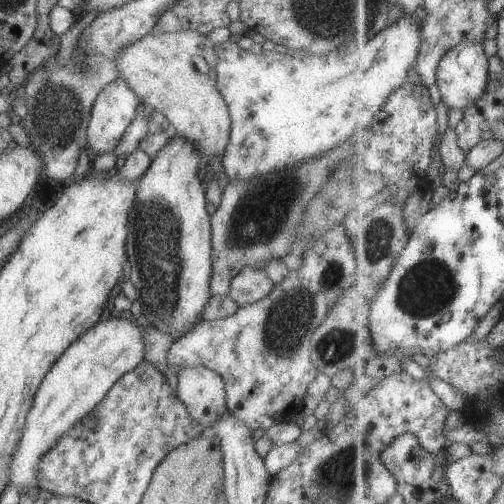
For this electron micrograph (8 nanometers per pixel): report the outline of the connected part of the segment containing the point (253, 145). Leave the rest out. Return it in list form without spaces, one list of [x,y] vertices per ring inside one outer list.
[[[398,12],[392,23],[369,42],[349,42],[319,55],[319,58],[293,49],[287,49],[283,54],[275,50],[253,54],[229,40],[214,44],[217,92],[223,97],[230,116],[227,144],[221,156],[228,182],[275,172],[297,160],[326,152],[349,140],[356,131],[365,132],[390,94],[407,82],[407,72],[415,68],[422,49],[422,34],[423,25],[419,17]]]

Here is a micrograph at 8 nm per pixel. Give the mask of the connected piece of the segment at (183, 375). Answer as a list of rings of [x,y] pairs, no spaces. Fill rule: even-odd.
[[[194,366],[177,369],[176,379],[176,397],[200,424],[200,434],[210,435],[212,422],[227,413],[221,377],[207,367]]]

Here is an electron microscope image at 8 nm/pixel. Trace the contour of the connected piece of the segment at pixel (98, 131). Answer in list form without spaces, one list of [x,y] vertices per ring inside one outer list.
[[[121,77],[106,84],[90,108],[86,146],[99,155],[111,153],[124,128],[137,114],[138,100]]]

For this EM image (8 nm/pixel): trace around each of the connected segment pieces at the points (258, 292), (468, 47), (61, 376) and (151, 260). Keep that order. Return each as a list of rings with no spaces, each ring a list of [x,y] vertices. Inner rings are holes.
[[[242,268],[231,280],[228,293],[237,307],[265,298],[273,283],[262,269]]]
[[[460,42],[447,52],[439,63],[436,84],[440,90],[441,100],[449,108],[457,108],[464,112],[469,105],[473,105],[486,93],[487,82],[489,82],[489,58],[485,54],[482,42]]]
[[[109,317],[108,319],[101,319],[101,320],[97,321],[93,326],[90,326],[81,336],[79,336],[79,338],[76,338],[69,346],[67,346],[67,348],[61,353],[61,356],[55,361],[55,364],[53,364],[53,366],[47,371],[47,374],[43,377],[43,380],[40,382],[39,388],[35,391],[35,394],[34,394],[33,400],[32,400],[31,408],[28,410],[28,413],[27,413],[27,416],[26,416],[26,421],[24,422],[24,427],[23,427],[23,430],[22,430],[21,438],[19,439],[19,442],[17,443],[15,452],[11,455],[11,460],[10,460],[10,465],[9,465],[9,474],[8,474],[8,484],[6,485],[6,488],[10,488],[10,487],[7,487],[7,486],[11,485],[14,488],[16,488],[16,490],[18,491],[18,493],[20,495],[25,489],[28,489],[29,487],[32,487],[33,485],[37,485],[38,480],[36,479],[36,474],[37,474],[37,463],[38,463],[39,457],[41,457],[43,453],[47,452],[50,449],[50,446],[54,445],[58,441],[58,438],[67,429],[70,429],[70,426],[76,420],[79,420],[79,419],[83,418],[83,416],[87,415],[88,412],[91,410],[91,407],[95,406],[105,396],[107,390],[109,390],[111,388],[111,385],[113,385],[114,382],[122,374],[125,374],[127,371],[130,371],[131,369],[134,369],[135,366],[137,366],[139,364],[139,362],[141,362],[142,360],[143,360],[143,327],[139,326],[139,324],[135,324],[135,322],[133,320],[128,320],[128,319],[121,318],[121,317],[118,317],[118,318]]]
[[[173,134],[172,137],[169,137],[169,140],[167,140],[165,146],[157,151],[153,158],[151,158],[151,162],[145,169],[145,172],[133,182],[135,198],[134,201],[131,201],[131,206],[127,215],[128,221],[126,222],[125,239],[126,260],[129,262],[129,280],[138,292],[136,301],[141,306],[140,314],[143,314],[148,324],[157,329],[159,332],[170,333],[173,340],[181,337],[183,333],[186,333],[191,328],[191,326],[196,325],[201,320],[204,320],[202,308],[205,306],[207,299],[210,297],[208,286],[210,284],[210,272],[212,267],[212,236],[210,235],[210,216],[205,209],[204,189],[201,187],[201,181],[197,177],[197,170],[199,170],[202,166],[205,166],[203,156],[201,156],[200,152],[192,145],[192,142],[188,141],[186,138],[180,137],[177,134]]]

